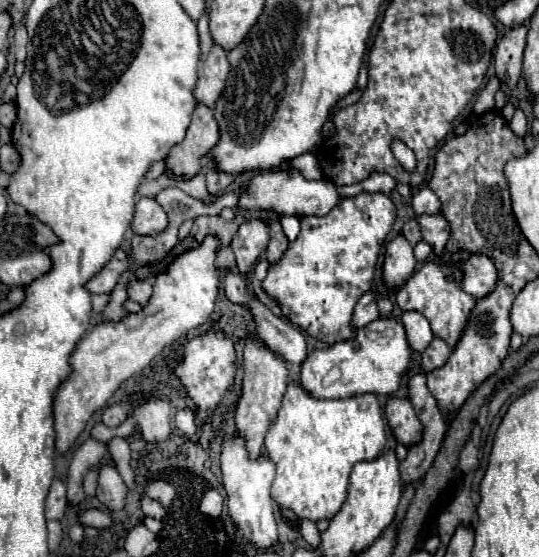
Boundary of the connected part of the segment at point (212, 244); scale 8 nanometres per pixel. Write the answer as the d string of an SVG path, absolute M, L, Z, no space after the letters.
M207 236L197 248L177 256L171 262L169 270L157 276L157 282L153 286L153 296L151 296L149 304L139 314L129 314L121 322L103 322L103 324L95 326L93 330L89 330L79 340L79 344L73 350L73 354L69 356L71 374L59 384L59 388L55 392L55 398L53 398L53 420L55 420L55 434L57 434L55 448L57 448L59 454L65 454L73 446L77 436L85 430L85 424L89 422L93 412L107 404L107 400L113 396L113 392L119 388L119 384L123 380L127 380L133 374L139 374L165 346L175 342L185 332L201 326L209 318L209 314L215 308L217 284L219 284L217 268L213 264L215 262L215 254L217 254L217 244L219 244L217 238Z

